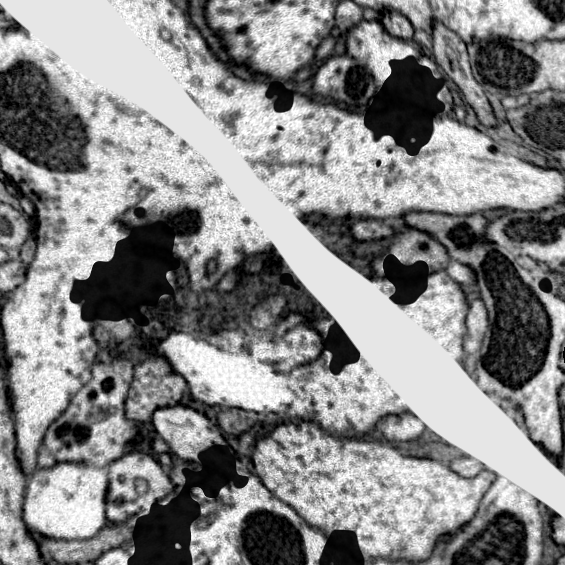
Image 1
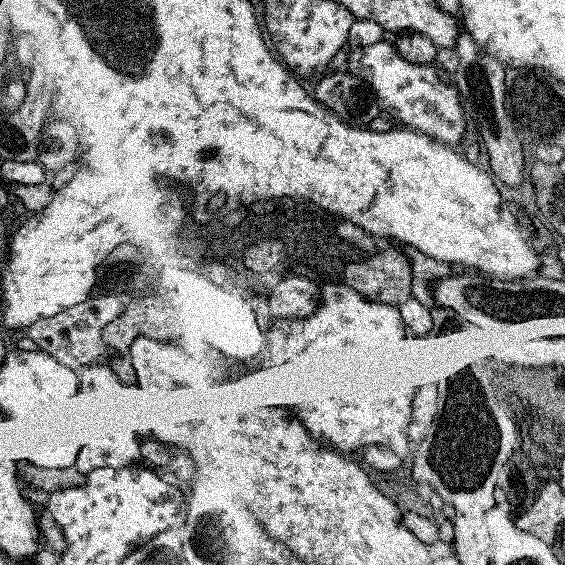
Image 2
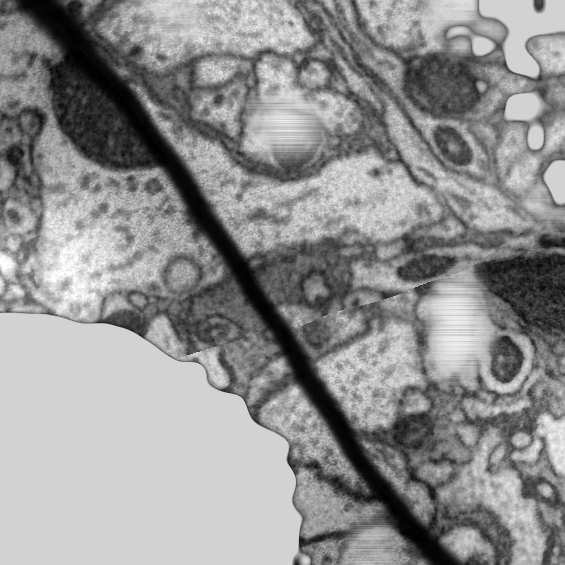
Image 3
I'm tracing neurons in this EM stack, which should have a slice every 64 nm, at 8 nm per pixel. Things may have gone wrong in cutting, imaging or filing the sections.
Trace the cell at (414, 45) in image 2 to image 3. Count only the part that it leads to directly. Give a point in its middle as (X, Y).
(314, 74)

